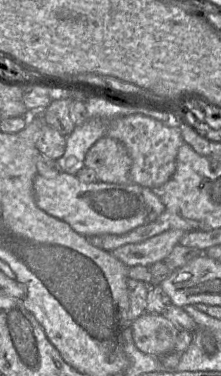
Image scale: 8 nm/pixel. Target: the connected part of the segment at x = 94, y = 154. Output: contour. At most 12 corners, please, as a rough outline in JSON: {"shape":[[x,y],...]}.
{"shape":[[103,136],[84,166],[98,182],[130,182],[132,159],[124,144]]}

